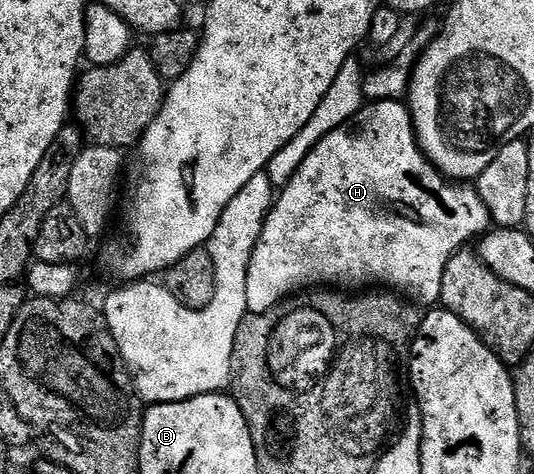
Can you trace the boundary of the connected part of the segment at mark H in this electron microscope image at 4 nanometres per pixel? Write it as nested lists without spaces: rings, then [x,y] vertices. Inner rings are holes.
[[[397,99],[388,101],[367,102],[361,111],[356,113],[344,125],[340,125],[328,137],[319,141],[304,157],[298,172],[288,181],[288,185],[281,188],[280,194],[274,200],[274,207],[262,226],[260,237],[254,242],[254,251],[250,255],[248,265],[248,312],[259,315],[271,311],[283,301],[291,298],[295,293],[305,292],[307,289],[374,289],[377,283],[383,283],[383,288],[394,293],[401,293],[411,304],[421,305],[430,309],[442,298],[442,274],[448,261],[457,251],[463,250],[466,243],[477,240],[491,230],[492,220],[484,201],[479,197],[473,186],[463,185],[458,181],[451,181],[442,172],[435,169],[433,163],[418,146],[418,138],[414,135],[414,122],[410,120],[410,111],[405,102]]]

